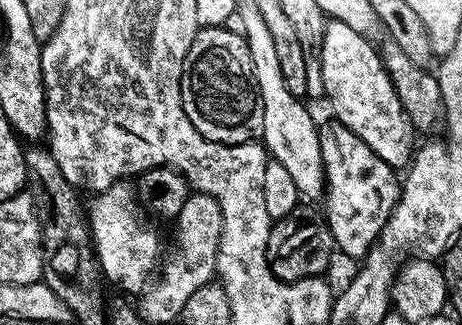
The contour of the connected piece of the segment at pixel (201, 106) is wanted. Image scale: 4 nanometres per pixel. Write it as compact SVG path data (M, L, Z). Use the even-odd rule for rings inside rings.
M224 25L197 29L190 52L186 52L180 95L190 124L212 142L238 145L257 141L264 133L262 100L254 80L250 48L243 34L228 31Z

